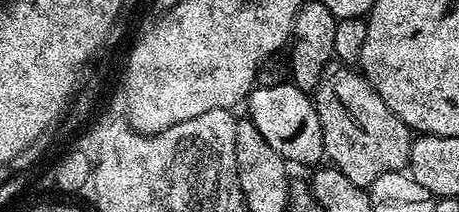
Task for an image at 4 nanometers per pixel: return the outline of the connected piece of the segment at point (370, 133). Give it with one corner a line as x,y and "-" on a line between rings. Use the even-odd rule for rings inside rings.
330,62
317,83
315,103
328,163
347,174
355,186
368,189
375,178
400,172
408,165
414,133
379,98
356,67

